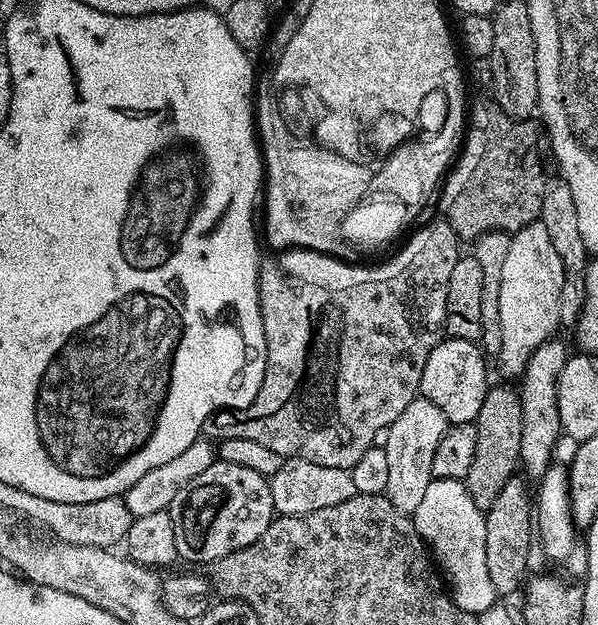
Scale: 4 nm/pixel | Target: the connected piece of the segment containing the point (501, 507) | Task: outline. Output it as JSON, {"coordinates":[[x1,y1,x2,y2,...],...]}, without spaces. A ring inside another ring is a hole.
{"coordinates":[[514,475,507,483,503,483,503,491,495,503,485,513,487,527,487,571,491,575,491,583,495,583,498,595,513,593,526,584,525,572,529,569,529,540,534,540,535,525,531,520,531,489,528,489,526,478]]}

